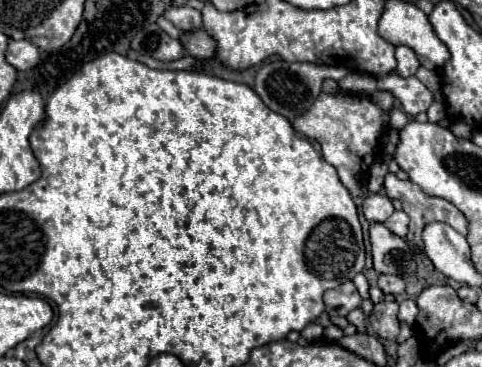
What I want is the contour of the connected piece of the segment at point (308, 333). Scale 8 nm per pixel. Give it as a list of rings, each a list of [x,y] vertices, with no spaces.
[[[311,323],[307,325],[302,331],[301,336],[304,337],[307,341],[313,342],[317,339],[320,339],[323,336],[324,329],[321,325],[317,323]]]

